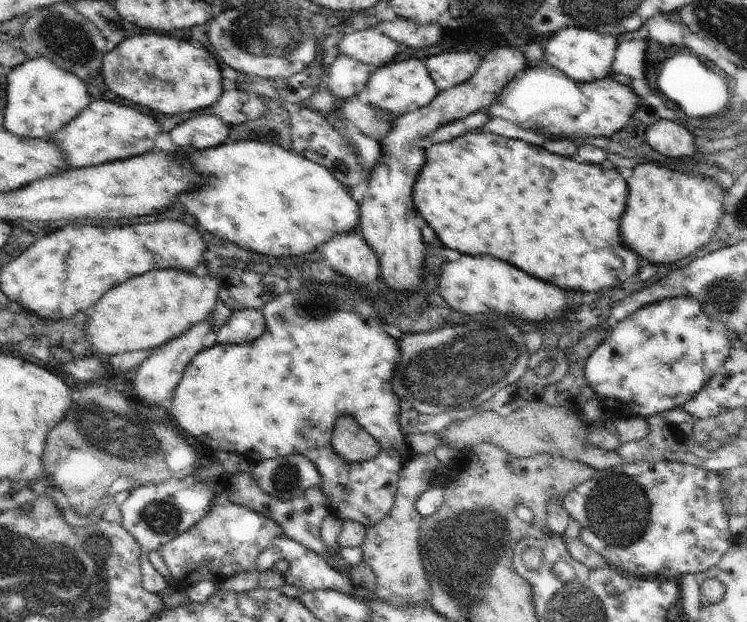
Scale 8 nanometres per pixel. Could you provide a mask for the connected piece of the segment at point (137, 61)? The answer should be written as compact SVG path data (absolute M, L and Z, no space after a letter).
M143 33L124 39L104 55L102 74L106 86L116 96L170 117L209 109L224 94L222 71L216 58L208 49L171 34Z

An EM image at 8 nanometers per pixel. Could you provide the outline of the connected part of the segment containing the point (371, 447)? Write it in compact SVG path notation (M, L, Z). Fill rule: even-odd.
M340 416L332 432L332 446L344 459L351 463L375 459L381 451L379 444L352 416Z

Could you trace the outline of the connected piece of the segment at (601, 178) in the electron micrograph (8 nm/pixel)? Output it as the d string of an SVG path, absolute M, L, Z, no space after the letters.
M467 132L465 135L448 142L448 144L436 143L424 151L425 163L418 173L416 184L413 186L413 203L417 212L420 212L426 224L430 225L436 236L442 240L445 248L458 250L462 255L488 255L492 258L500 258L524 272L532 272L532 276L540 278L553 285L566 290L580 292L598 292L604 287L614 286L626 278L635 277L640 268L640 256L632 250L620 246L620 216L626 210L628 198L628 186L624 178L616 170L604 170L600 166L592 166L590 163L580 164L574 158L562 158L556 154L550 154L544 148L526 144L522 140L508 140L504 136L496 134L482 134L480 132Z

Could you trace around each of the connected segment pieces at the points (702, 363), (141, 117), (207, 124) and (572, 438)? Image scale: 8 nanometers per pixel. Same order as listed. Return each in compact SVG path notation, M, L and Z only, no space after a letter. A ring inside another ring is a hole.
M678 297L673 299L664 299L662 302L652 303L640 310L637 310L634 314L631 314L628 318L621 320L614 328L609 329L606 340L596 348L596 350L588 357L585 364L585 377L586 382L594 389L597 394L598 400L600 400L602 406L606 408L609 414L615 415L617 418L624 417L638 417L647 420L654 413L664 412L665 410L672 410L673 408L683 406L683 404L690 400L708 381L712 378L715 370L725 362L731 353L731 346L729 343L730 330L721 325L715 323L711 318L703 311L699 302L690 297Z
M94 100L86 110L69 122L68 126L62 127L46 140L61 148L69 166L79 168L146 154L154 148L156 138L166 131L164 125L156 118L132 106L124 106L108 100Z
M196 115L169 131L172 142L182 150L206 150L226 143L229 128L214 115Z
M540 398L528 402L522 408L505 417L501 417L494 411L476 413L465 421L449 424L439 433L439 439L442 443L461 448L474 448L482 442L490 442L510 454L510 456L519 459L541 454L576 459L589 464L597 471L614 468L626 463L617 450L601 449L587 445L585 443L587 434L587 426L579 414L564 407L548 406Z

